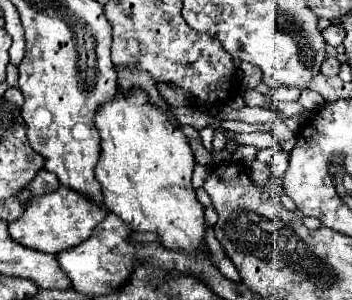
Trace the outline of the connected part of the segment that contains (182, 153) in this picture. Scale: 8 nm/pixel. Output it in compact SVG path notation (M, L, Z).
M132 88L132 92L118 92L112 100L104 102L96 110L96 130L100 132L100 160L94 168L96 180L102 186L104 206L120 216L134 232L158 232L160 244L166 248L180 248L186 252L200 250L206 246L204 242L204 208L196 200L196 192L192 188L192 170L196 166L192 148L188 146L188 138L182 134L178 126L174 126L168 114L150 104L148 94L142 88Z

